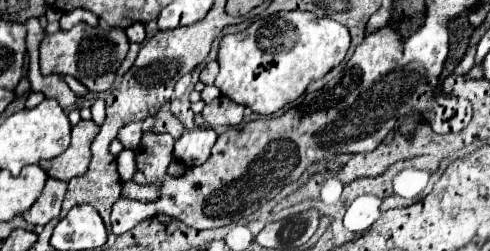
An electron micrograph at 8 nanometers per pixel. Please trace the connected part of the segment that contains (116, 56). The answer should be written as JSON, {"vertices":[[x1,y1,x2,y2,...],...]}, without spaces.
{"vertices":[[78,24,72,30,58,30,56,34,44,36,40,44,40,70,42,74,70,74,88,90,106,92,114,82,114,72,126,58,128,44,124,30,114,28,106,32,100,26,92,28,88,24]]}

